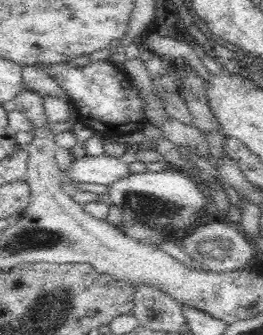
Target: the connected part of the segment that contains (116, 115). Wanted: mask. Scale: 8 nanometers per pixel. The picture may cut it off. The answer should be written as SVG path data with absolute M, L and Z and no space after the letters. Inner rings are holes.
M100 59L82 67L71 60L62 61L58 65L34 63L34 66L40 68L65 91L69 103L76 109L78 121L95 134L117 139L118 135L135 133L145 127L146 100L122 65L117 66L110 60Z

